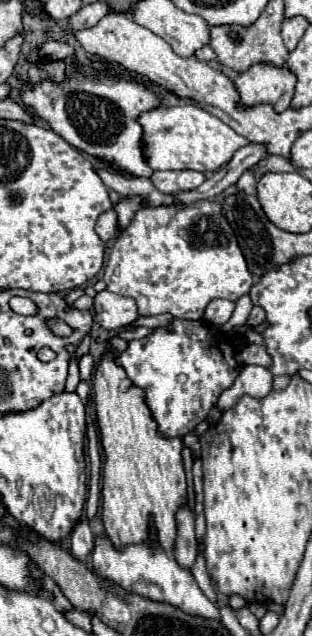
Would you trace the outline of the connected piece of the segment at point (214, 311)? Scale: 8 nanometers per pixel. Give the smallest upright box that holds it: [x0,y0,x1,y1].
[205,300,235,326]

